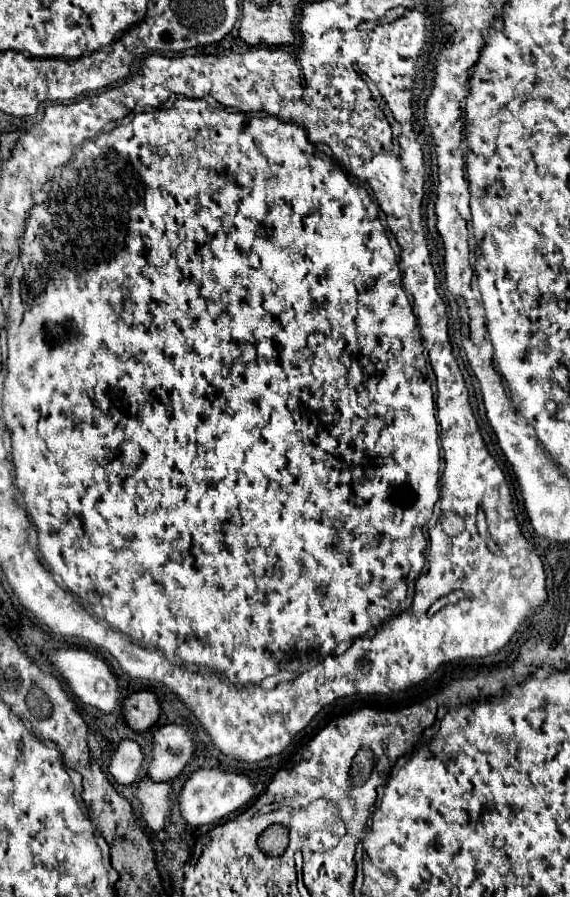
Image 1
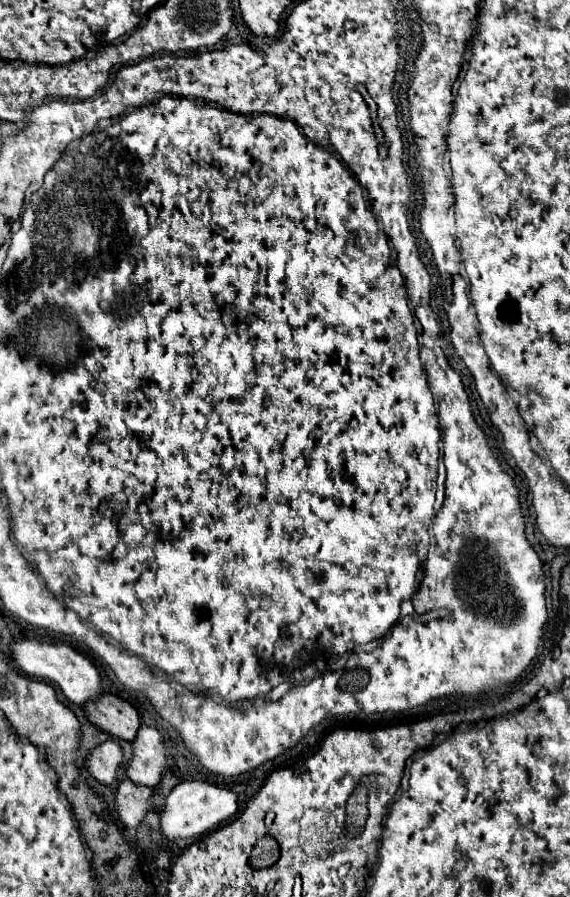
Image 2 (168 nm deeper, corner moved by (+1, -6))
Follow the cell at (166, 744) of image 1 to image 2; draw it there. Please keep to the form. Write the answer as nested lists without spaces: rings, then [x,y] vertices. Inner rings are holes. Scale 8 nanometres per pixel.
[[[142,725],[138,729],[136,739],[132,741],[132,747],[132,761],[126,769],[128,779],[136,785],[156,787],[162,779],[162,773],[168,767],[162,733],[154,727]]]

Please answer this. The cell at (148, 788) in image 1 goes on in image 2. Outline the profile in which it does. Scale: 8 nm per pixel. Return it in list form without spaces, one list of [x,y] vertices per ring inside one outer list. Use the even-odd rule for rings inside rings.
[[[124,779],[118,785],[118,793],[116,793],[116,809],[118,809],[120,821],[126,827],[132,827],[132,829],[138,827],[150,809],[150,797],[152,797],[150,787],[136,785],[130,779]]]

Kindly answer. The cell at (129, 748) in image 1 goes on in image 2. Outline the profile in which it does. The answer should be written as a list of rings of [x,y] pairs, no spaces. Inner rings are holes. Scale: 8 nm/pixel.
[[[106,741],[90,753],[86,767],[94,779],[98,779],[104,785],[110,785],[116,781],[122,763],[124,763],[122,747],[116,741]]]

